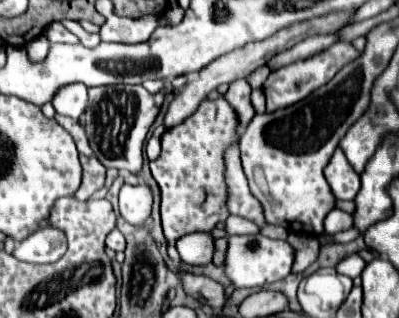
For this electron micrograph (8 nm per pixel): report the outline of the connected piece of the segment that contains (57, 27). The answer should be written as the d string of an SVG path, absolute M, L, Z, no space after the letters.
M61 22L51 24L51 26L45 30L45 36L47 36L51 42L69 42L69 44L79 44L79 38L77 38L75 34L71 34Z

